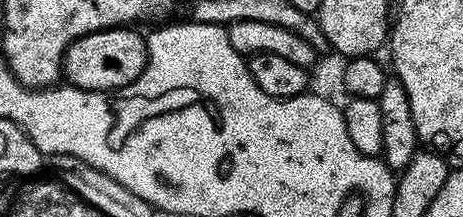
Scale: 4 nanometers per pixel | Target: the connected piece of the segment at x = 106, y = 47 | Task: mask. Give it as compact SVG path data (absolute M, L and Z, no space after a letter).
M124 24L110 30L98 30L81 36L63 57L62 77L79 90L106 90L114 92L133 84L147 66L147 40L135 28Z

